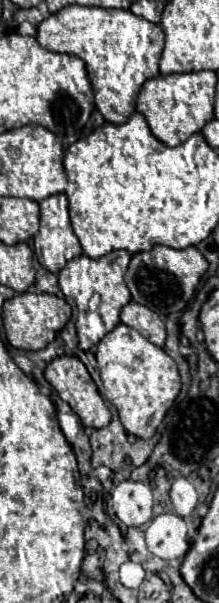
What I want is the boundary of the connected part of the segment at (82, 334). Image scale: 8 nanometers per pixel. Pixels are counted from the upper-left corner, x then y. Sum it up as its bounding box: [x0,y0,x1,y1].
[58,251,132,351]

